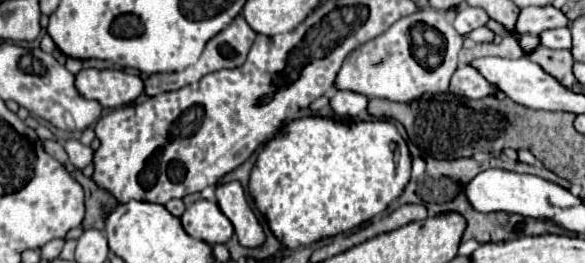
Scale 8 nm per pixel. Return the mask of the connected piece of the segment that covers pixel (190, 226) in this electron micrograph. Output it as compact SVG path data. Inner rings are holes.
M201 199L189 205L181 215L181 223L191 237L201 239L209 245L227 243L233 237L231 221L223 215L219 205L211 201Z

